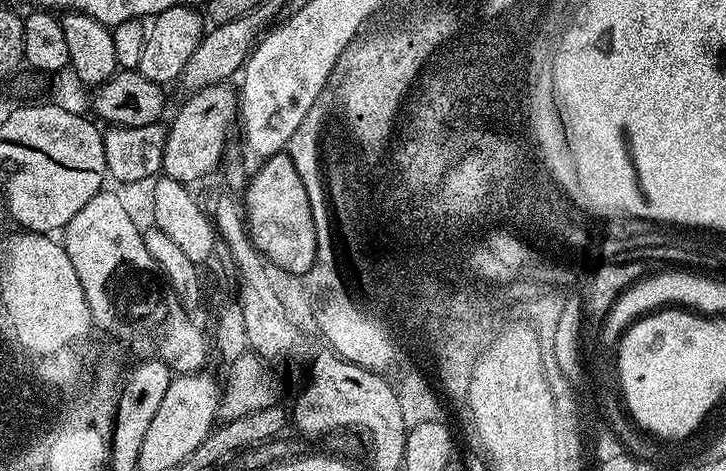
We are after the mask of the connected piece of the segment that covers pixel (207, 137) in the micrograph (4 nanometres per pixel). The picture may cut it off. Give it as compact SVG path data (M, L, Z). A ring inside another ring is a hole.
M228 82L210 84L187 97L188 101L177 110L172 124L167 125L163 175L192 186L207 172L215 173L221 167L224 152L233 139L232 127L238 124L238 92L232 86Z

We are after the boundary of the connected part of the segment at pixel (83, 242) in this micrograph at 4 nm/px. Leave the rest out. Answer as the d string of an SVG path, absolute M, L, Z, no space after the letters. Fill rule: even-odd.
M101 190L70 218L70 222L62 230L62 243L66 254L70 254L70 262L74 262L74 271L78 273L78 282L82 282L82 294L86 294L86 306L90 306L90 314L96 317L100 324L112 324L116 320L114 306L117 297L112 297L112 279L119 274L120 268L133 268L136 272L153 271L154 265L150 258L150 250L146 250L144 232L136 225L134 217L128 213L128 208L109 190Z

